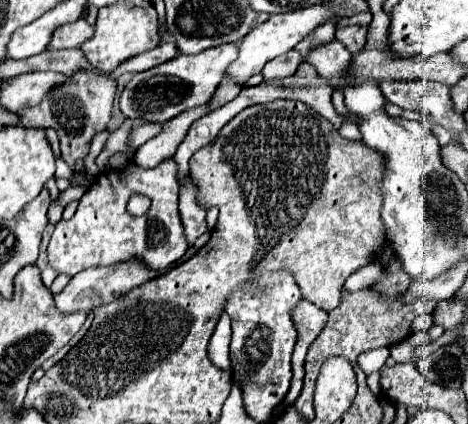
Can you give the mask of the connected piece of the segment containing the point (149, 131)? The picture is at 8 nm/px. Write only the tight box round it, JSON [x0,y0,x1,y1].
[130,121,162,149]

